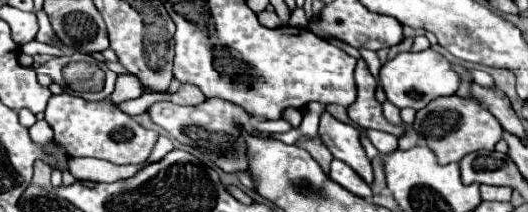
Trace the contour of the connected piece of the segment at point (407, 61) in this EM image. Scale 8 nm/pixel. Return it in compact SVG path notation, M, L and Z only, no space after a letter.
M429 48L429 50L423 50L423 52L403 52L395 60L389 60L381 68L379 84L383 86L383 90L387 94L387 100L393 102L397 108L409 106L409 108L421 110L435 98L457 94L461 78L453 70L453 66L447 58L443 58L441 54L437 54Z

